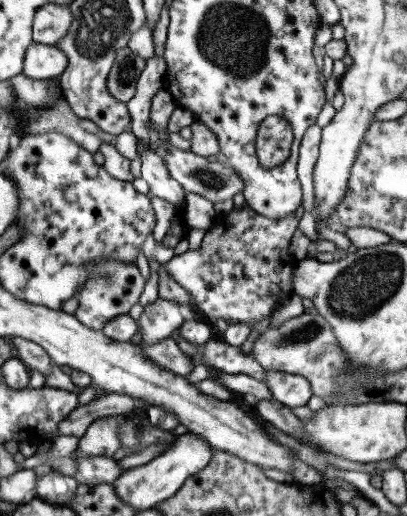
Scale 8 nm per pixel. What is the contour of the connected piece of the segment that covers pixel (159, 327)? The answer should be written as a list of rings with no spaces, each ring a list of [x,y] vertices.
[[[157,297],[152,303],[145,305],[139,315],[141,343],[150,345],[150,343],[171,337],[183,322],[184,318],[180,315],[180,303]]]

